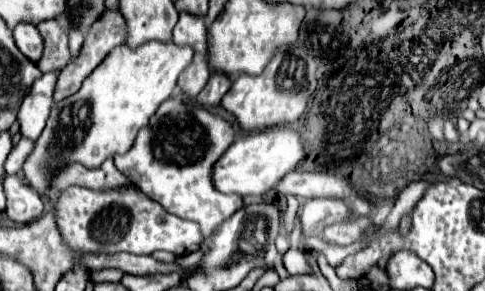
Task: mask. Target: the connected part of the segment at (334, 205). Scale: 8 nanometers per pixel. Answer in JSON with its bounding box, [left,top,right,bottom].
[301,198,349,236]

